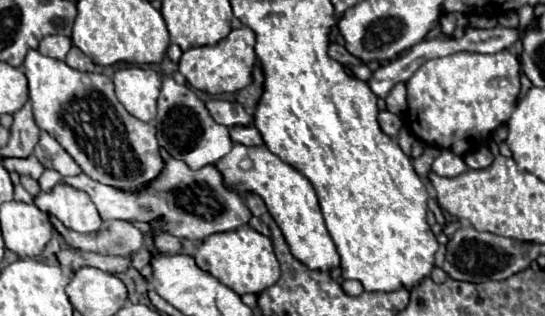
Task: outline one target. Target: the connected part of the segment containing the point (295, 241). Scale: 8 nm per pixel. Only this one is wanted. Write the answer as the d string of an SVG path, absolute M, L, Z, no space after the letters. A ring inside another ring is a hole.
M236 144L230 154L226 154L218 162L218 170L224 174L226 186L234 188L236 192L252 190L256 192L268 206L268 212L276 220L278 228L284 234L284 240L296 260L300 260L310 270L332 270L340 266L340 256L336 254L336 246L326 230L316 192L312 184L292 166L284 164L278 156L274 156L266 146L242 146ZM240 162L252 162L248 170L240 166ZM232 166L232 168L230 168ZM230 168L230 170L228 170Z

